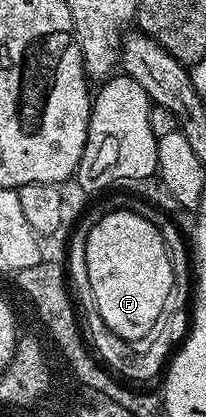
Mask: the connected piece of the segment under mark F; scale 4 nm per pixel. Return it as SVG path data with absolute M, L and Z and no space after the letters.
M124 209L102 216L102 220L90 228L86 238L86 269L96 310L105 324L125 343L136 344L139 338L147 339L155 321L165 309L171 286L175 284L172 261L160 230L149 219Z

